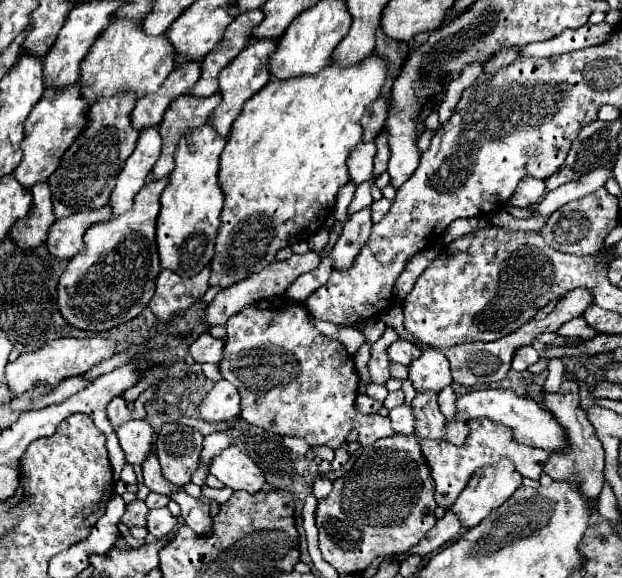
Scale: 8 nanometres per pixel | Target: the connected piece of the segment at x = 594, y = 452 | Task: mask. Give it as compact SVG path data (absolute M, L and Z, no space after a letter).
M564 381L560 393L552 395L546 393L544 397L546 409L558 419L558 423L564 425L566 429L566 437L568 437L568 449L564 449L562 453L550 455L544 473L550 475L554 481L572 481L572 483L580 483L580 493L588 499L588 501L598 501L598 495L602 491L604 485L604 449L602 443L598 441L598 437L594 435L594 427L590 425L584 409L580 407L580 397L578 397L578 383L576 381Z

